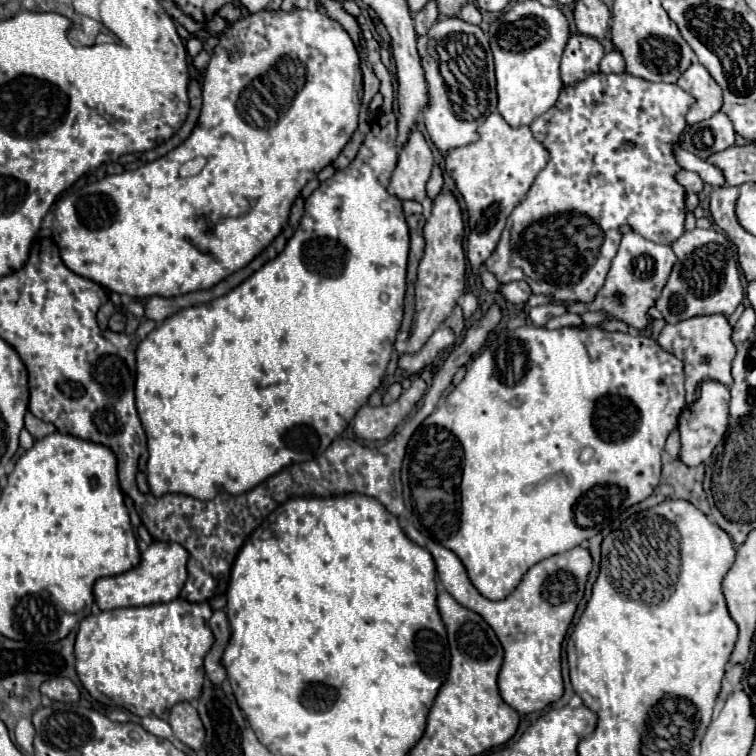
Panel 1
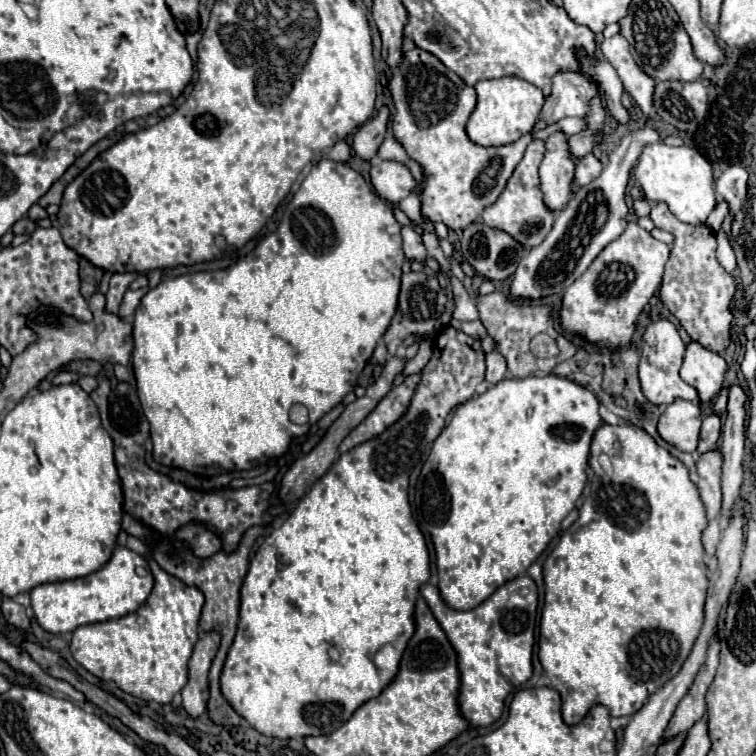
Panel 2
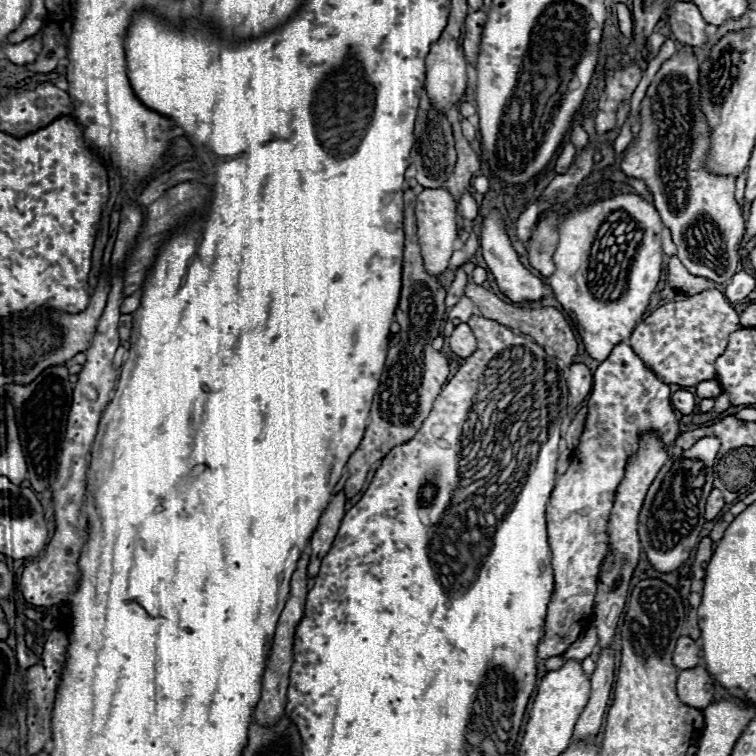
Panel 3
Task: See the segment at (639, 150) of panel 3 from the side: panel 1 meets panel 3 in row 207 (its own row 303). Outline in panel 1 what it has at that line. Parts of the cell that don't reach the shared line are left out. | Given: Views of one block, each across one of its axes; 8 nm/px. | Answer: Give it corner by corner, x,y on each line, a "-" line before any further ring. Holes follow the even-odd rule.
694,228
690,232
684,232
680,240
672,244
672,250
678,260
660,298
656,300
656,308
662,312
662,318
668,324
676,324
700,314
730,316
736,310
736,306
744,300
738,258
734,254
730,240
722,232
716,232
712,228

